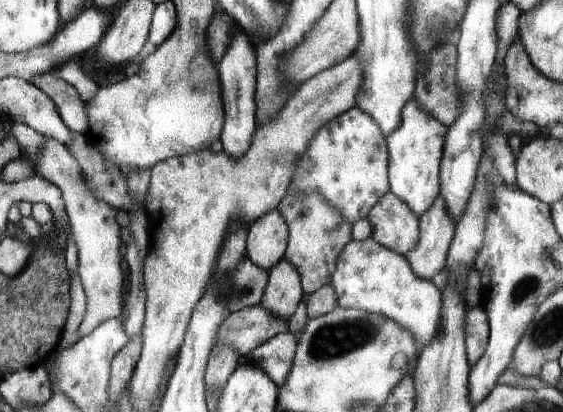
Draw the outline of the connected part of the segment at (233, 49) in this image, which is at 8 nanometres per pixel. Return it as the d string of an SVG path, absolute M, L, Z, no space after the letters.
M234 28L226 54L217 62L220 72L222 98L224 101L226 121L220 138L223 151L232 159L242 159L248 153L256 128L256 56L255 48L247 33Z

